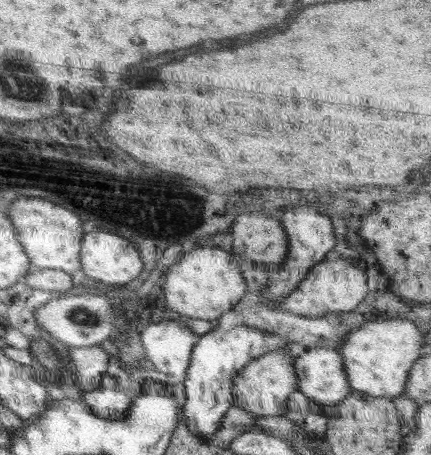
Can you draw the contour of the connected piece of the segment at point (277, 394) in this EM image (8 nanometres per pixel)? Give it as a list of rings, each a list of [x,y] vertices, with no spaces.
[[[293,344],[292,348],[273,350],[251,360],[240,372],[232,383],[233,404],[254,413],[258,417],[265,415],[284,416],[288,412],[287,401],[289,394],[297,390],[297,375],[295,374],[294,361],[307,347]]]

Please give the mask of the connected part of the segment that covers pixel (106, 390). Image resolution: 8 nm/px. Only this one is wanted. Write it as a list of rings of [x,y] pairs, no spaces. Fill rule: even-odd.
[[[104,372],[100,387],[90,392],[83,391],[81,400],[89,406],[92,414],[98,415],[100,418],[124,419],[133,402],[122,390],[117,390],[116,387],[117,378]]]

